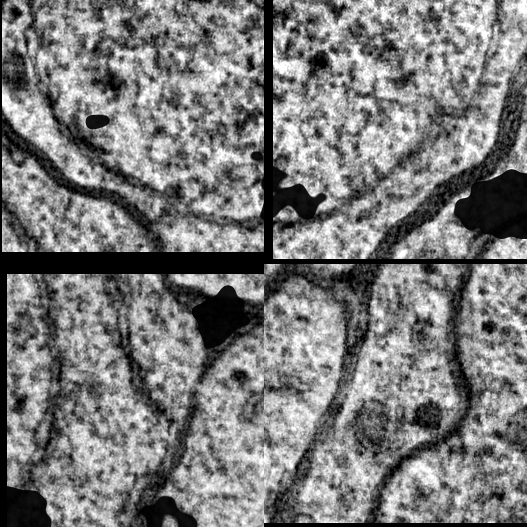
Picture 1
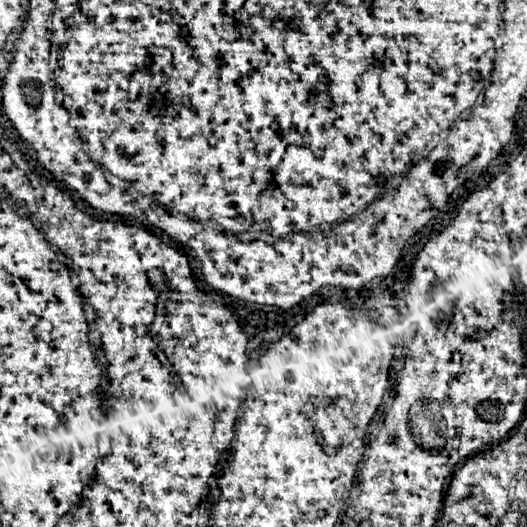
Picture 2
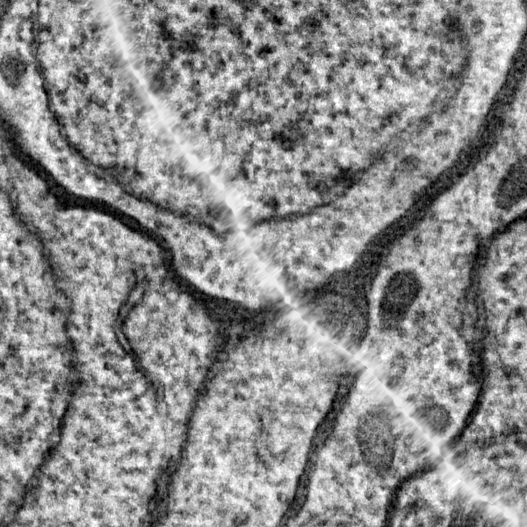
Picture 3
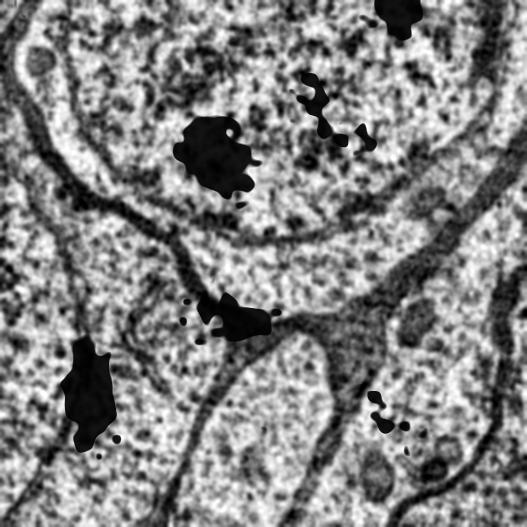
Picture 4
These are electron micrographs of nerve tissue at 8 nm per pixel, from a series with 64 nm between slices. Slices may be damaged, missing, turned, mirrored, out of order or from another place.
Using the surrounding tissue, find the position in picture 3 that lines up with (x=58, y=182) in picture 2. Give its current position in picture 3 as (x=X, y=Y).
(x=33, y=165)

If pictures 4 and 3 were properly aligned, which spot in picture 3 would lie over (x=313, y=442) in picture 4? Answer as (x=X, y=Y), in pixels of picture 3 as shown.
(x=310, y=427)

